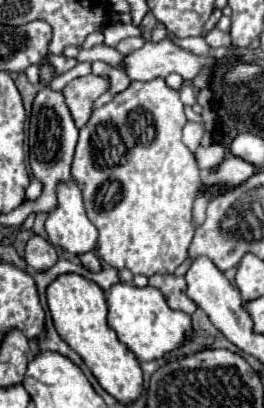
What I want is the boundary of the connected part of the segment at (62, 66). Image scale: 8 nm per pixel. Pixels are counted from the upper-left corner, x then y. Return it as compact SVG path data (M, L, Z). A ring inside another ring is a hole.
M50 55L50 63L56 67L56 73L60 75L60 73L66 73L66 71L70 71L72 67L76 67L78 65L78 59L68 59L68 57L64 57L64 55Z

